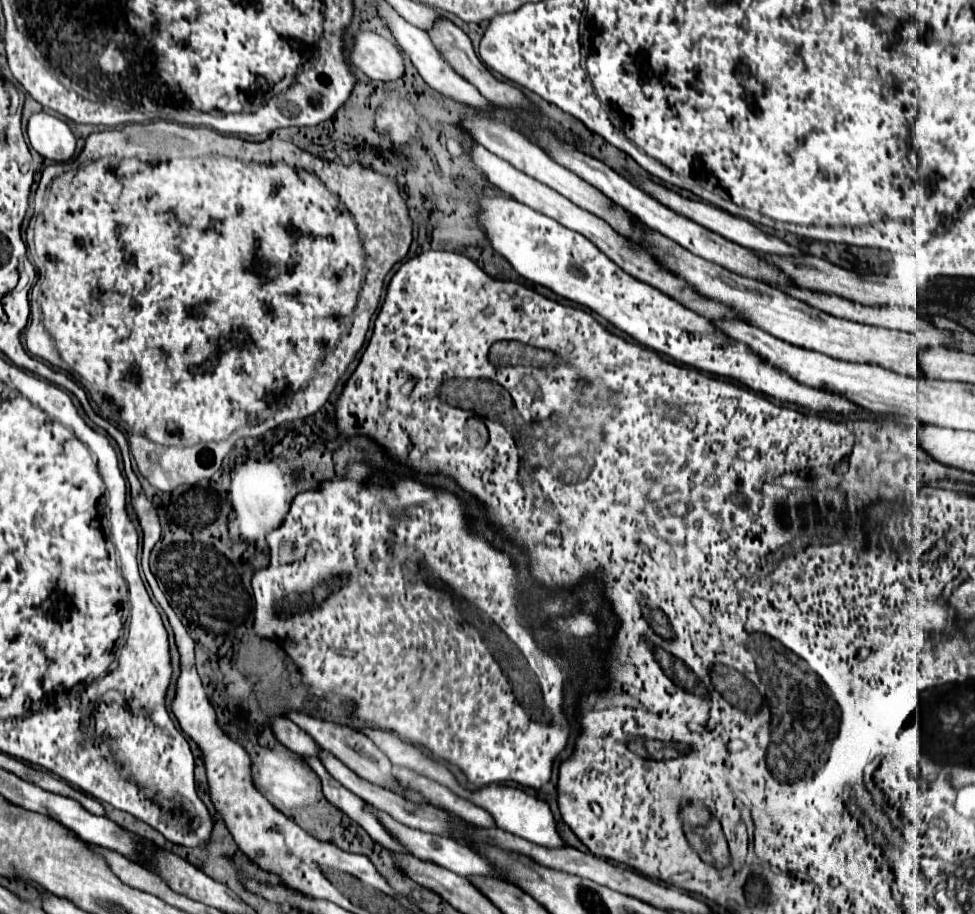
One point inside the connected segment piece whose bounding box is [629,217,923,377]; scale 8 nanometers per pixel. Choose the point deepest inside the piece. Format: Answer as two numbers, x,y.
765,307

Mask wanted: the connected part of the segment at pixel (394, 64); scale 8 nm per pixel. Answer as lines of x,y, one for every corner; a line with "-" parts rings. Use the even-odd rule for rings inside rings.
359,31
353,37
349,63
369,79
377,81
393,81
403,75
403,57
399,47
371,31

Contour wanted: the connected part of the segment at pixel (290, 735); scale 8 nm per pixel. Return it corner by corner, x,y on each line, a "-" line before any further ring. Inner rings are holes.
277,717
273,723
273,733
275,737
291,751
303,755
303,757
319,757
321,755
321,747
317,745
317,741
305,733
303,729
299,729
291,719
283,719
283,717

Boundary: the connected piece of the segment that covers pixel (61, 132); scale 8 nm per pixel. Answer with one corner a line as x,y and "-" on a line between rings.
45,111
31,115
27,123
31,147
51,161
69,161
75,153
75,137
65,121

